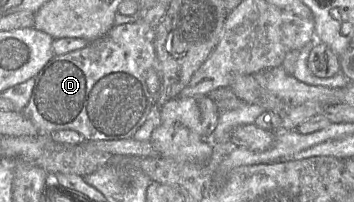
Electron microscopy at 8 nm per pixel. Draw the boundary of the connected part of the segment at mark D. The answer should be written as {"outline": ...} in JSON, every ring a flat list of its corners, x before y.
{"outline":[[143,18,134,23,125,23,113,26,109,32,79,50,71,51,63,55,54,55,48,63,34,77,35,83,28,104,22,111,23,116,36,127,39,136,49,136,58,130,74,130,80,133,85,141,107,141,133,138,138,129,145,123,151,109,157,104,161,93,162,71,154,48,155,29]]}

